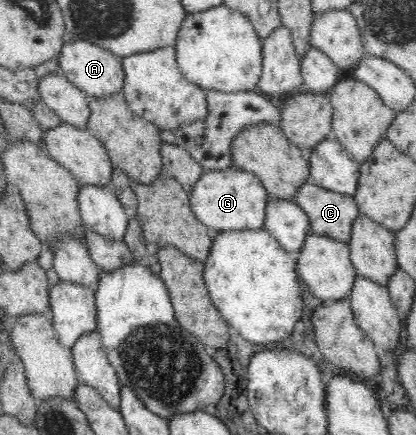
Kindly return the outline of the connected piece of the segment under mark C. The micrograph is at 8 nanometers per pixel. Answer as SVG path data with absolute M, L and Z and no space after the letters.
M307 181L295 191L293 201L301 206L309 216L310 232L335 238L337 241L348 244L348 239L351 237L352 222L361 214L353 196L332 192L319 187L312 181Z

